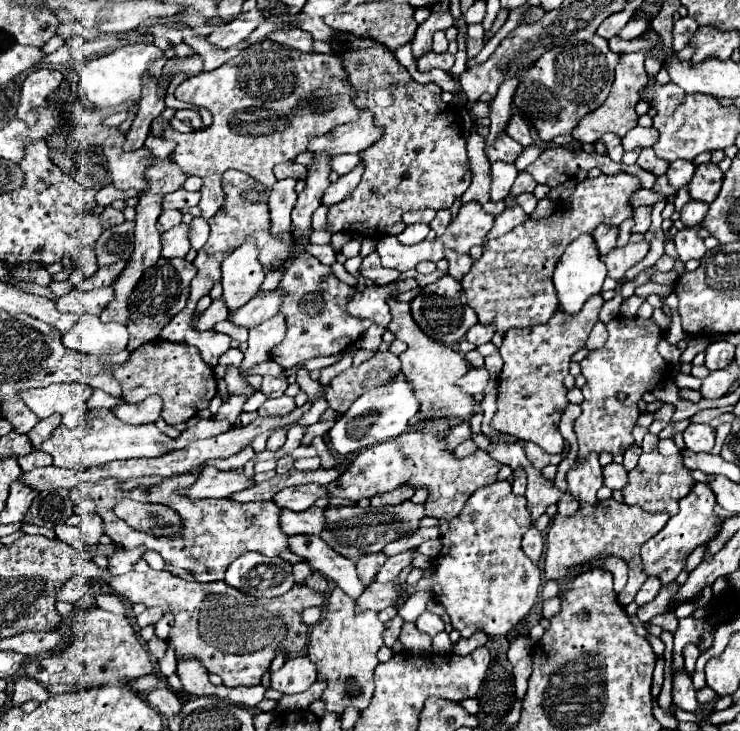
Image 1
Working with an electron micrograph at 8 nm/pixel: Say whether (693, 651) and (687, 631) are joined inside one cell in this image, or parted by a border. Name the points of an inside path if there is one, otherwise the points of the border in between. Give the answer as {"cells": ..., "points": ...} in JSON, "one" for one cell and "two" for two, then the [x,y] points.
{"cells":"two","points":[[684,669],[684,647],[686,647],[686,645],[697,645],[698,649],[700,649],[701,652]]}

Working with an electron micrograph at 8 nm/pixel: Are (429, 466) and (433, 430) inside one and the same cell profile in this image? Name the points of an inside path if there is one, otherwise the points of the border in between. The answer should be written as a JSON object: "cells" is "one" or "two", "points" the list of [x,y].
{"cells":"one","points":[[429,448]]}

